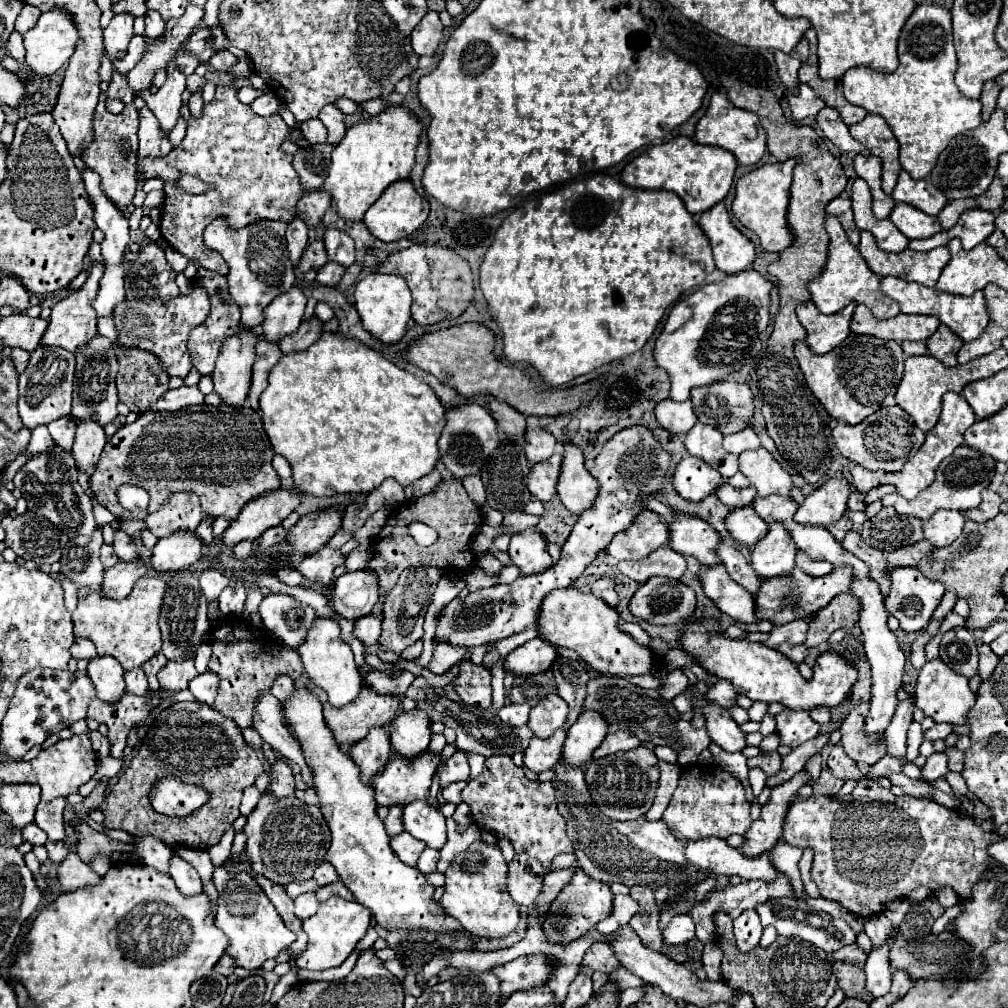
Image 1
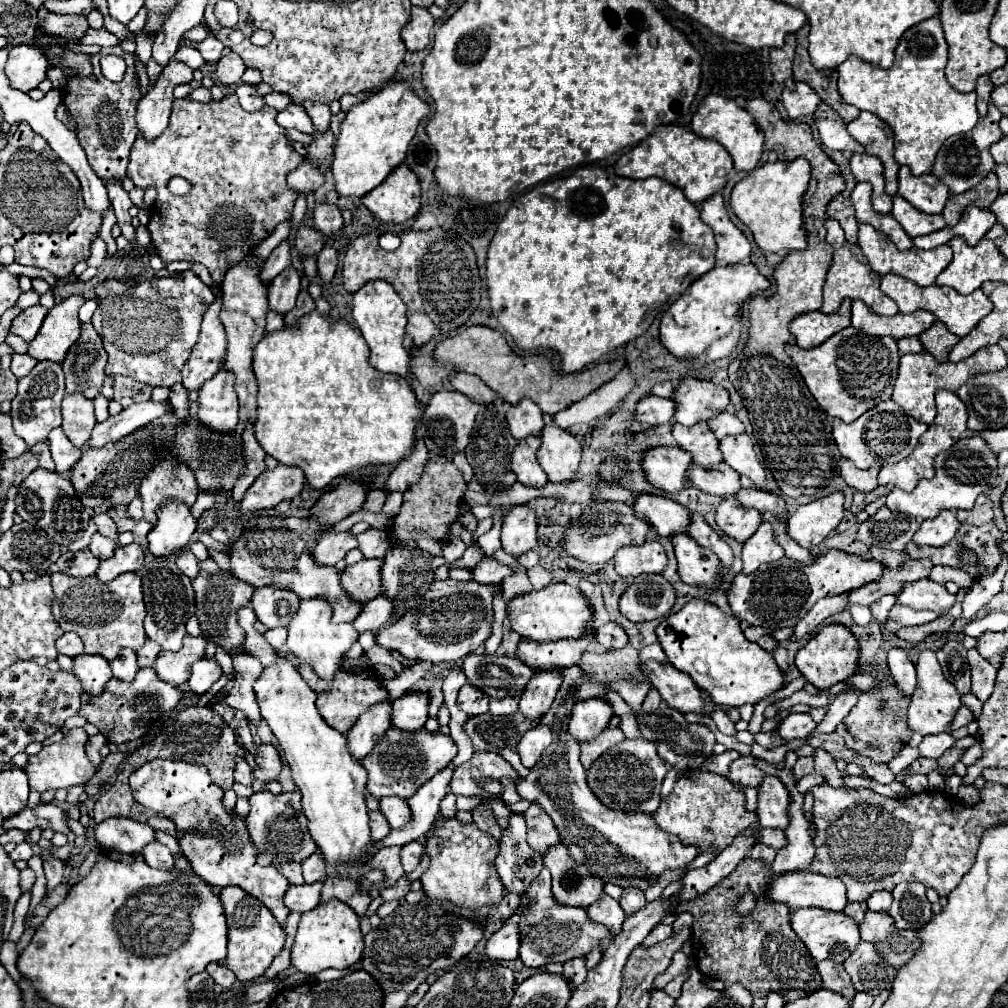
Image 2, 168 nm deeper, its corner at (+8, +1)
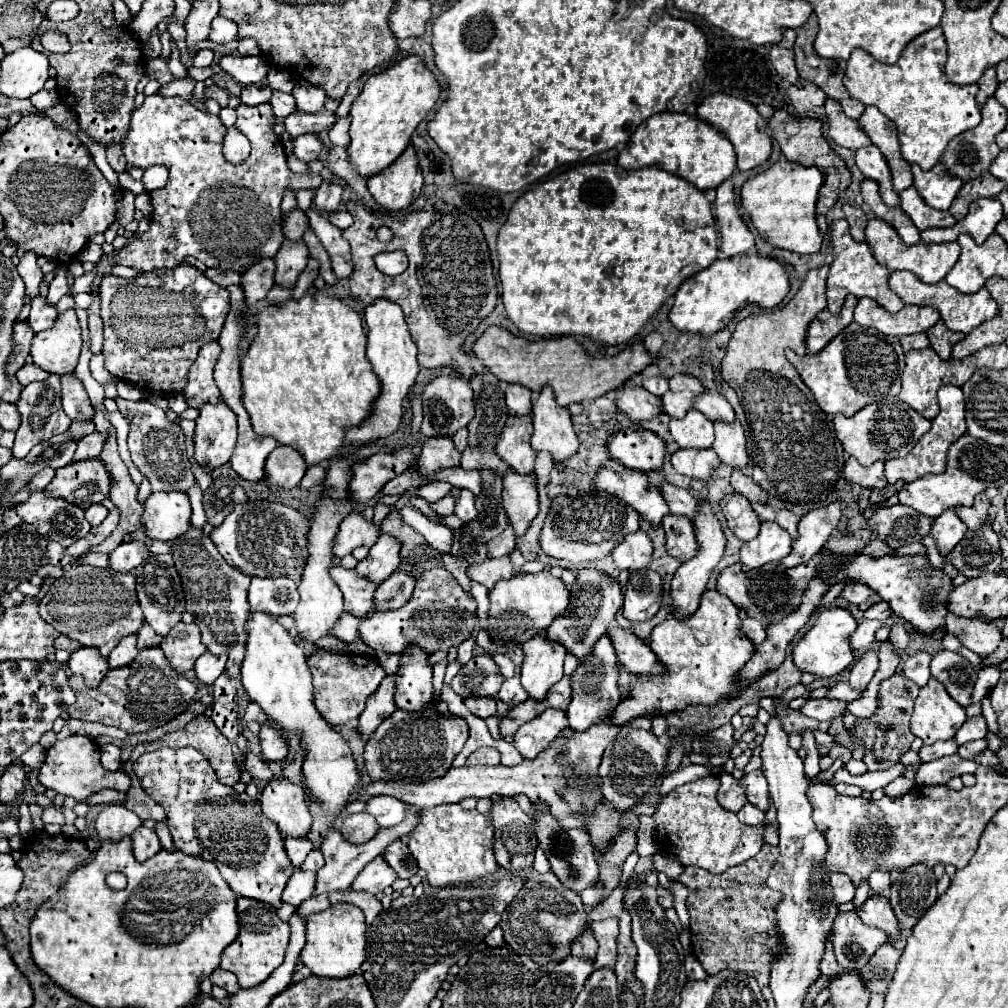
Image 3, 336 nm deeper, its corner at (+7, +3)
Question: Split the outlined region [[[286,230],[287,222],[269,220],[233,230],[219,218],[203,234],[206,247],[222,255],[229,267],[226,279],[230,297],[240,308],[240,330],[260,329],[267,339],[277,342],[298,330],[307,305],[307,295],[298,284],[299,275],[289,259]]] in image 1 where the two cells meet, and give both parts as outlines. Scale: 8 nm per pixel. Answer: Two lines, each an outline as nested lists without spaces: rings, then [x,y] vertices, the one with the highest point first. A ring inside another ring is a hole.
[[[219,218],[214,219],[214,222],[210,223],[210,226],[204,231],[203,240],[206,247],[222,255],[229,267],[226,279],[230,297],[232,297],[234,304],[240,308],[240,330],[256,331],[256,329],[260,329],[260,326],[265,323],[266,306],[278,295],[299,283],[299,280],[296,280],[296,276],[299,279],[299,275],[289,259],[286,230],[287,222],[269,220],[260,220],[260,222],[252,223],[239,230],[233,230],[228,227],[224,219]]]
[[[300,284],[278,295],[265,308],[265,323],[260,326],[270,341],[281,341],[286,335],[298,330],[304,315],[307,295]]]

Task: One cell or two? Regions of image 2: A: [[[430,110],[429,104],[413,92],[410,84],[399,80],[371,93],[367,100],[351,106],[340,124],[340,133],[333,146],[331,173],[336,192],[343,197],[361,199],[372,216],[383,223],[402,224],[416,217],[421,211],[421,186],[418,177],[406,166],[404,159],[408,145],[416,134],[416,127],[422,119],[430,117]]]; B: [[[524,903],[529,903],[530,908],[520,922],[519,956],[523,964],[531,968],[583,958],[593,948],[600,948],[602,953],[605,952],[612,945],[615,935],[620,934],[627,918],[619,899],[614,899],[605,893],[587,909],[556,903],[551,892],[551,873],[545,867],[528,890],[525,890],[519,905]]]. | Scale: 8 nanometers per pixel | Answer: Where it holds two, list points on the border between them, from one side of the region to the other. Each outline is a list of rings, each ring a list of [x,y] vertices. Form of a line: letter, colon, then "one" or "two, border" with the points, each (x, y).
A: two, border (403, 163), (400, 163), (376, 187), (360, 198)
B: two, border (586, 909), (587, 915), (593, 921), (600, 922), (611, 933), (615, 934)

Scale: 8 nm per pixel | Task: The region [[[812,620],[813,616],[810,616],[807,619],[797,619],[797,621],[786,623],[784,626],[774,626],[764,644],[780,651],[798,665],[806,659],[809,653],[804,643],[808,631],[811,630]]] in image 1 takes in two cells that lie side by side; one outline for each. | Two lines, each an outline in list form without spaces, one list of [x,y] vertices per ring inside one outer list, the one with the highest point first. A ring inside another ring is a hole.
[[[810,616],[807,619],[797,619],[797,621],[786,623],[784,626],[774,626],[764,644],[771,649],[775,649],[784,642],[802,645],[807,639],[808,631],[811,630],[812,620],[813,616]]]
[[[788,642],[781,643],[775,648],[775,650],[780,651],[780,653],[783,653],[783,655],[786,655],[790,661],[797,665],[803,662],[809,653],[807,647],[804,646],[804,644],[792,645]]]

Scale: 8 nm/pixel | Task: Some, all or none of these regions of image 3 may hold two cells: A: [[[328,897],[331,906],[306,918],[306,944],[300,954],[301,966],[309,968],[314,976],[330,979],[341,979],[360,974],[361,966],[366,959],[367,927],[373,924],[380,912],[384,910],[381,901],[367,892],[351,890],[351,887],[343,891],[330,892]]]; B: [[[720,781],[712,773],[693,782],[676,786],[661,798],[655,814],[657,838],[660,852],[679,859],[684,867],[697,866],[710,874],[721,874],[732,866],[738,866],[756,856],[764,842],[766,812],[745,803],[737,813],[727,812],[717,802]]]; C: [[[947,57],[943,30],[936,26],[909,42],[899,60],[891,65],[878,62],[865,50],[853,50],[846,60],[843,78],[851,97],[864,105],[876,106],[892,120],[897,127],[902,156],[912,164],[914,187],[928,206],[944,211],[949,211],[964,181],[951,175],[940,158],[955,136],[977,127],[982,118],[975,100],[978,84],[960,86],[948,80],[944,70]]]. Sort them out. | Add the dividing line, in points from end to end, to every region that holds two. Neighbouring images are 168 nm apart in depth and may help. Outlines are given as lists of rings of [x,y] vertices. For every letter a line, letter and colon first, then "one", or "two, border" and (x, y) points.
A: two, border (331, 903), (353, 903), (362, 912), (367, 925)
B: two, border (736, 813), (736, 816), (747, 825), (756, 825), (758, 823), (763, 825)
C: two, border (939, 162), (925, 170), (917, 163), (912, 164)

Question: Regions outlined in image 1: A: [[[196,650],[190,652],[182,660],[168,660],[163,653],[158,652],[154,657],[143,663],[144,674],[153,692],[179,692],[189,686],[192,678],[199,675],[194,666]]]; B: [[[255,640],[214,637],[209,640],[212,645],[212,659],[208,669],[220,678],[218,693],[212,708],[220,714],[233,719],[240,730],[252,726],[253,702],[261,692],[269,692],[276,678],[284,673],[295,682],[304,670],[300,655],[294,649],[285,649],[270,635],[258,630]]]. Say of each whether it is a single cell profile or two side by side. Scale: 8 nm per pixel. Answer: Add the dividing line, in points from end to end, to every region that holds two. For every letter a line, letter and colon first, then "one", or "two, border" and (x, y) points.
A: two, border (168, 660), (156, 674), (161, 690)
B: one

